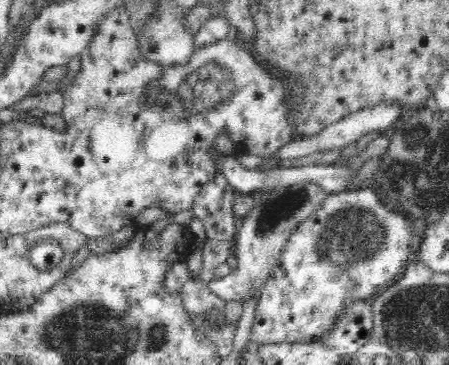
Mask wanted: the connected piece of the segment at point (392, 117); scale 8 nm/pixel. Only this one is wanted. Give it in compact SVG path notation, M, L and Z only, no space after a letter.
M381 103L374 107L365 107L357 112L348 114L338 120L337 122L331 123L329 126L325 127L322 131L319 131L316 135L312 137L297 137L295 140L291 141L289 144L283 145L278 148L271 157L282 159L283 161L287 159L299 158L302 156L307 156L308 154L315 152L323 152L327 150L333 150L335 148L343 149L349 146L351 143L363 138L369 132L375 132L375 130L382 132L386 128L389 128L393 122L397 122L399 117L400 106L395 106L390 103Z

